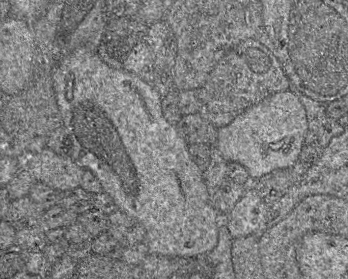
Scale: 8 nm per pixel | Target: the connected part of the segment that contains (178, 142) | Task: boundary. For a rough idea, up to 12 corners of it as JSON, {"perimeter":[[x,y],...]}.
{"perimeter":[[78,47],[54,68],[71,159],[150,254],[218,241],[152,84]]}

